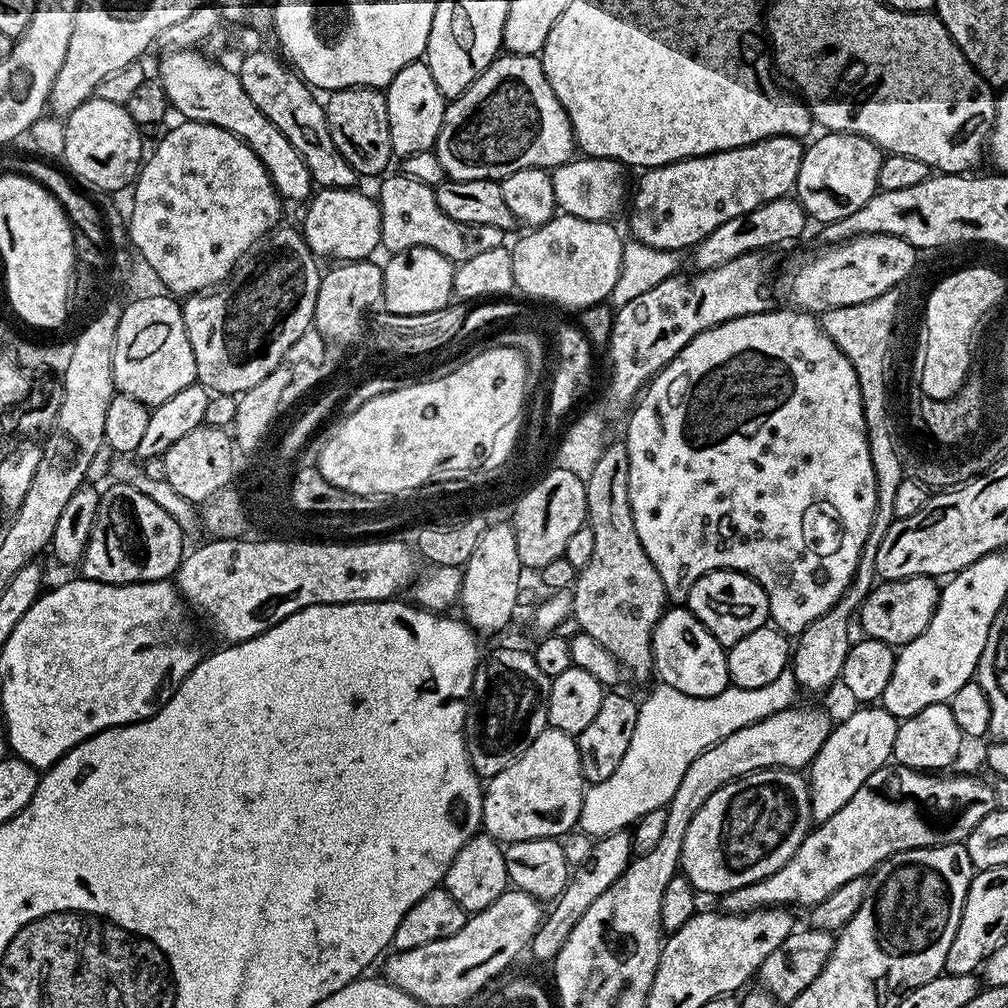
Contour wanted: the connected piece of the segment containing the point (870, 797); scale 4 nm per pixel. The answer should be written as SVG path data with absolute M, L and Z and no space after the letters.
M885 766L874 770L862 786L858 786L858 794L838 810L830 818L819 821L809 831L808 836L798 846L794 858L782 866L770 878L754 882L750 886L742 886L733 892L726 892L719 897L718 904L723 911L733 914L757 912L760 908L774 908L777 906L793 906L805 904L811 906L822 902L822 898L830 898L838 886L850 882L850 878L868 876L876 871L876 867L886 858L898 854L902 850L915 848L933 848L939 844L958 844L967 841L970 830L986 818L997 807L996 790L991 783L979 780L976 776L948 776L952 774L933 774L920 772L916 768L901 768L899 766Z

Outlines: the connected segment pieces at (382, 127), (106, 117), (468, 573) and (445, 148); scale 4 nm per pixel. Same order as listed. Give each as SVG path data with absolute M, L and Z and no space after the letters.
M370 86L339 88L337 92L327 93L323 105L326 126L330 126L330 138L334 138L338 154L354 166L357 177L383 177L389 171L388 163L394 160L390 146L390 114L386 114L384 92Z
M99 98L84 100L78 110L66 117L64 128L65 152L62 160L68 163L67 171L77 181L85 180L89 189L101 188L104 192L116 192L135 181L145 155L144 144L140 141L142 129L136 125L134 118L130 118L125 105Z
M489 523L482 538L478 538L478 546L474 546L474 554L462 567L464 577L458 604L461 609L464 607L463 619L469 628L480 634L502 631L511 622L520 600L522 565L511 523Z
M501 54L493 60L490 66L486 66L486 70L482 70L482 74L478 74L478 78L474 78L474 82L470 82L470 86L462 95L451 97L451 99L447 101L444 109L444 117L442 118L442 130L438 130L438 138L436 139L434 151L447 179L494 180L499 182L503 180L505 176L514 174L518 170L526 170L527 168L547 168L553 170L559 167L560 164L565 164L573 159L575 148L576 138L572 135L572 123L566 114L566 110L562 106L562 102L558 102L558 98L546 78L539 55L513 56L511 54Z

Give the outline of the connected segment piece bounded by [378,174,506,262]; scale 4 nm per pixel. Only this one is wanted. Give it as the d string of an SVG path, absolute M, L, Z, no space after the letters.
M403 174L392 175L385 175L379 181L379 184L381 183L380 196L378 195L380 243L383 251L386 250L385 253L391 254L402 250L410 250L411 248L429 248L430 250L438 250L438 254L442 254L448 260L459 262L474 258L477 254L483 254L485 250L494 250L505 243L506 233L498 226L478 226L470 222L454 222L454 218L450 218L450 214L446 214L442 210L442 206L438 206L435 187L423 184L414 177Z

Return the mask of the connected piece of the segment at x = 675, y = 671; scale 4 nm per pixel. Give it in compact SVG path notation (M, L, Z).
M684 606L669 607L654 626L652 666L655 675L660 675L659 683L674 686L674 690L682 690L682 694L690 694L694 698L710 698L714 694L722 694L722 690L730 687L728 653L725 645L718 643L714 634L710 634L710 630L706 630L706 626L702 626L702 622L698 622L698 618L694 618L694 614Z

